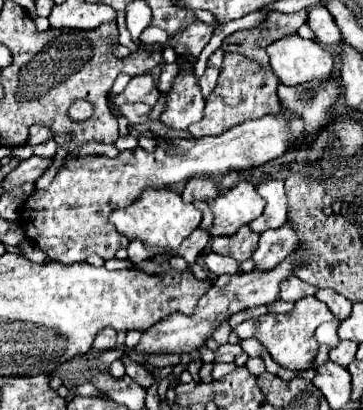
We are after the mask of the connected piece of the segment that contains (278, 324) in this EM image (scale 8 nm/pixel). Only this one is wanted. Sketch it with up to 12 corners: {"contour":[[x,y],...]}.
{"contour":[[303,297],[287,315],[267,313],[235,327],[261,339],[283,369],[313,367],[315,329],[327,305]]}

